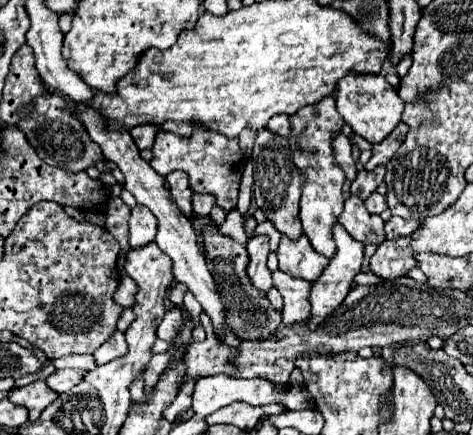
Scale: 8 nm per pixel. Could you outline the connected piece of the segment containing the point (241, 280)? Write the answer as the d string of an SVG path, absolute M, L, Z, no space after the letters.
M204 225L202 227L202 237L204 237L204 255L208 261L208 269L218 285L218 291L222 295L222 301L226 303L226 325L236 331L236 335L246 341L260 341L272 337L276 327L282 323L282 315L274 311L272 303L268 297L254 289L248 275L246 275L246 265L248 265L248 253L246 247L240 245L238 241L220 235L216 225Z

